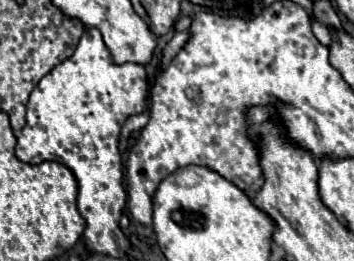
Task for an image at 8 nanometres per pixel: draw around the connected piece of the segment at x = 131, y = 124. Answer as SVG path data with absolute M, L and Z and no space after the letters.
M145 112L145 114L131 116L131 118L125 122L125 126L123 126L123 136L129 136L133 130L141 130L141 128L147 124L147 120L149 120L149 114L147 114L147 112Z

